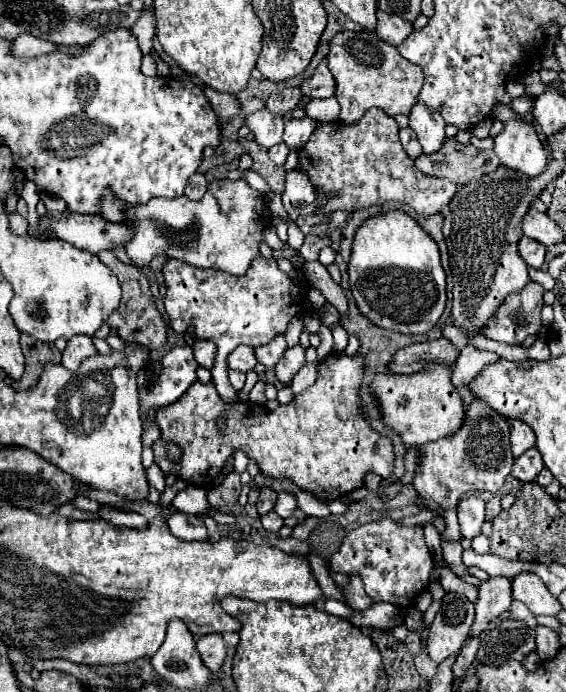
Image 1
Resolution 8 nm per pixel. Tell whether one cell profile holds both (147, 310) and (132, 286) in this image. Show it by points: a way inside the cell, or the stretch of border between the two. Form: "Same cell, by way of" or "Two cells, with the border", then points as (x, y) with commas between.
Same cell, by way of (150, 309), (146, 302)

